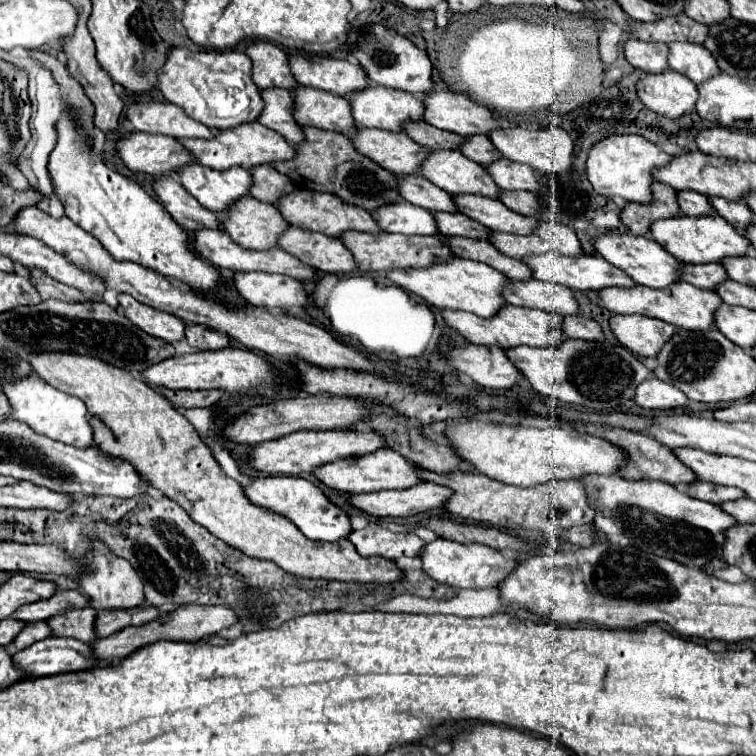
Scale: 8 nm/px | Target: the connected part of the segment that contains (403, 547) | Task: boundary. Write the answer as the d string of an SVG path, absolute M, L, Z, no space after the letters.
M369 524L363 530L353 530L347 540L353 542L359 554L383 556L387 560L397 560L401 556L417 556L425 542L413 532L391 532L377 524Z

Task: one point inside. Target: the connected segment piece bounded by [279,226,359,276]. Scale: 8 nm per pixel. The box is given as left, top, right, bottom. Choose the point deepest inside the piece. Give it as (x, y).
(329, 255)

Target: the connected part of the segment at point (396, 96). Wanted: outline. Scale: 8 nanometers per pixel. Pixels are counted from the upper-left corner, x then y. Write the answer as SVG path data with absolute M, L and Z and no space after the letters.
M383 86L355 92L349 102L357 124L389 132L401 132L407 122L421 122L425 110L423 100L413 94Z

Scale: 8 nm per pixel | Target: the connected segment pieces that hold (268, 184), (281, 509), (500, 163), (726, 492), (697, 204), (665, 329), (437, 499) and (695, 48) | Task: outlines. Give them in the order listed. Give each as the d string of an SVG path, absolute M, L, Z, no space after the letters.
M255 166L251 174L253 174L251 196L261 202L277 204L281 196L293 192L293 180L275 170L273 166Z
M247 476L247 478L249 482L243 486L245 496L255 506L271 510L275 514L283 514L283 518L289 518L307 538L335 542L339 538L345 538L351 532L349 516L339 506L329 502L325 494L309 480L299 476L263 476L263 478Z
M501 158L485 170L489 170L489 174L497 182L497 186L503 190L527 190L527 192L541 190L541 180L537 178L535 170L529 168L527 164L519 164L519 162Z
M695 482L689 486L687 494L693 498L699 498L699 500L713 502L713 504L723 504L723 502L745 498L739 488L725 488L725 486L717 486L711 482Z
M681 190L679 194L679 206L685 216L707 216L713 212L709 198L691 190Z
M615 314L609 320L617 340L639 356L657 356L663 344L675 334L675 326L649 316Z
M421 482L407 490L383 490L351 496L351 504L365 514L407 518L431 508L441 508L453 496L453 490L435 482Z
M689 42L669 44L669 66L671 70L687 76L691 82L707 82L715 74L721 74L719 64L711 58L711 52L705 46Z

